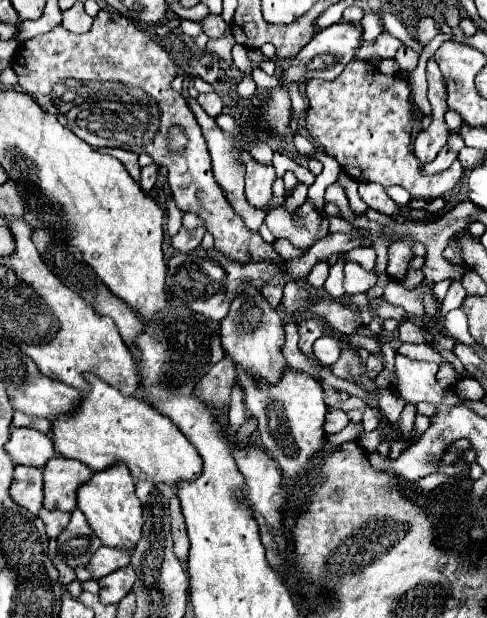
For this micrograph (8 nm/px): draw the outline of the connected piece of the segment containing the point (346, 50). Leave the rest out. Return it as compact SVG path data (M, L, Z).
M341 20L315 34L315 38L289 62L289 66L285 68L285 78L289 82L305 82L307 78L329 74L329 78L335 80L343 72L343 68L355 58L355 52L361 46L361 42L363 42L363 26Z

